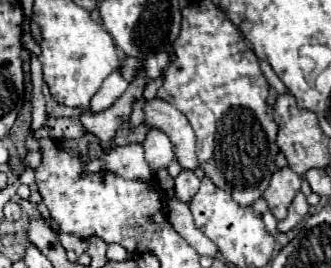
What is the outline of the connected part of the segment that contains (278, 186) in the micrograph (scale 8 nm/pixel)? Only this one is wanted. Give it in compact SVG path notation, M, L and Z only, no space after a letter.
M284 167L272 175L270 185L262 197L266 199L268 209L276 215L276 219L286 217L286 211L288 211L294 195L300 191L300 185L302 185L302 177L294 175L294 171L290 171L290 167Z

